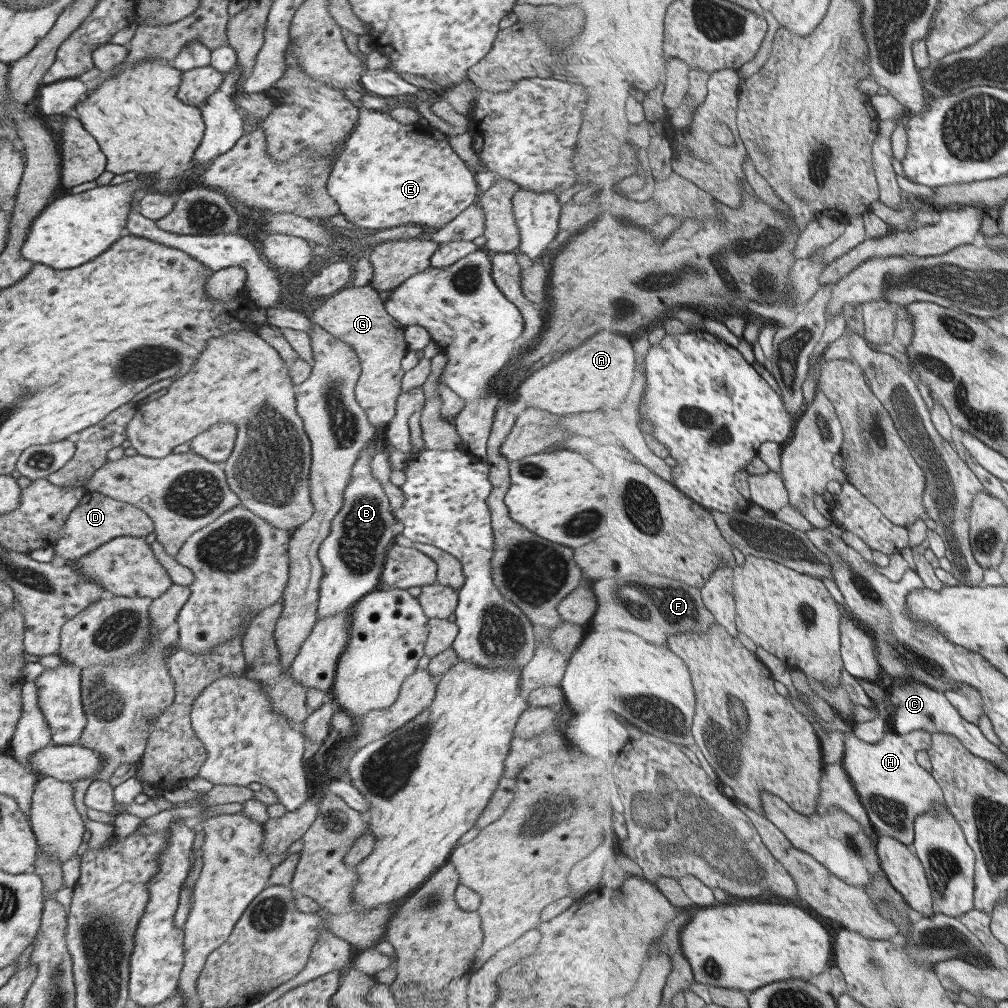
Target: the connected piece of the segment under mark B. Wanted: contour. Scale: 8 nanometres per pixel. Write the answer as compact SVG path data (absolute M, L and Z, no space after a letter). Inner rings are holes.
M369 441L355 459L350 481L343 491L341 508L332 518L328 536L321 541L318 548L322 578L318 586L317 619L339 614L364 594L370 593L380 580L386 550L393 543L391 526L396 519L389 511L387 497L381 485L369 470L371 457L380 449L375 442Z

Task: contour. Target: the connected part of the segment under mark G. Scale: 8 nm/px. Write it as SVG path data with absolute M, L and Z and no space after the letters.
M370 285L347 287L333 293L316 310L310 318L312 324L345 342L347 347L355 351L359 360L360 376L354 386L354 397L363 409L370 425L387 424L395 414L394 404L401 388L404 374L400 362L408 351L404 338L404 328L391 316L387 315L384 303L379 299Z

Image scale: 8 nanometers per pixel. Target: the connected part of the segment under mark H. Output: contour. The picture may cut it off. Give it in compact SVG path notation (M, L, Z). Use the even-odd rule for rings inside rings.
M923 729L909 734L891 731L881 742L876 743L865 742L852 731L843 736L846 749L842 765L850 776L877 835L893 837L911 846L916 841L917 818L933 813L938 805L942 809L946 802L939 781L917 762L917 752L928 752L932 747L932 734Z

